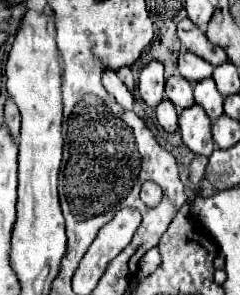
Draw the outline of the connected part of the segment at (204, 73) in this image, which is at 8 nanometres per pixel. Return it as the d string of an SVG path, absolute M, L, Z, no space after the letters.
M185 52L179 56L179 74L195 84L201 78L209 78L213 74L213 66L203 58L197 58L195 54Z

